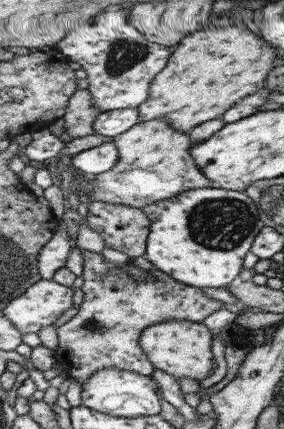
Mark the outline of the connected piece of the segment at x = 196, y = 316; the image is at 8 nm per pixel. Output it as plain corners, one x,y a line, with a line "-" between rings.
84,246
82,254
83,284
80,289
83,299
77,313
57,328
58,347
55,351
57,363
68,373
69,378
73,377
82,386
96,371
103,368
121,368
151,377
153,364
139,344
144,327
172,319
202,323
207,315
223,307
221,302
209,299
199,289
177,283
171,276
155,268
143,271
127,262
109,262
102,254
93,253
88,246

